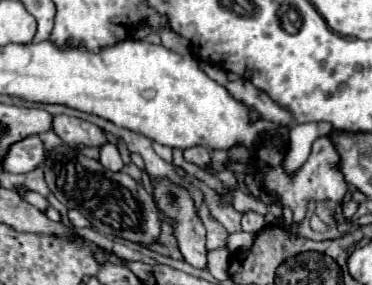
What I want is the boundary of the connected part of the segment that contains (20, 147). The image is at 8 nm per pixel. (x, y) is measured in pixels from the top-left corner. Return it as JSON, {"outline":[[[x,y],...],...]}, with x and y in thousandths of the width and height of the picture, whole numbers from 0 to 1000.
{"outline":[[[81,474],[22,516],[22,551],[11,551],[11,600],[75,607],[118,565],[118,509],[97,474]]]}

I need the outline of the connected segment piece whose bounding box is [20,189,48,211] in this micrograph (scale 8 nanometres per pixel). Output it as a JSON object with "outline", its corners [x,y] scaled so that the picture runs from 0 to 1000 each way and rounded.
{"outline":[[[54,663],[54,691],[65,691],[65,705],[75,705],[81,719],[91,719],[91,726],[108,733],[108,740],[124,740],[124,733],[129,733],[129,705],[124,705],[124,691],[113,691],[113,684],[97,677],[97,670]]]}

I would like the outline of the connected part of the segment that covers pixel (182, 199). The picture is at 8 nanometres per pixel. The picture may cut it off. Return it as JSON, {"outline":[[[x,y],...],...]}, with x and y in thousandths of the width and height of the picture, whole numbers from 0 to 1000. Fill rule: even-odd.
{"outline":[[[419,628],[409,691],[430,754],[468,775],[462,804],[495,916],[538,944],[554,937],[554,804],[522,733],[511,677],[457,628]]]}

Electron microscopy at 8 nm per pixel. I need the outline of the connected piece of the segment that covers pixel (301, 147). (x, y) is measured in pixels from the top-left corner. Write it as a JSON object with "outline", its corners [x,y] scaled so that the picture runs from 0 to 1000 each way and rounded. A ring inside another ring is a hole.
{"outline":[[[817,432],[817,439],[780,439],[780,516],[763,551],[763,607],[796,607],[806,579],[828,558],[839,502],[855,481],[876,481],[892,467],[887,432]]]}

